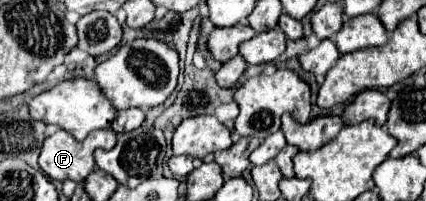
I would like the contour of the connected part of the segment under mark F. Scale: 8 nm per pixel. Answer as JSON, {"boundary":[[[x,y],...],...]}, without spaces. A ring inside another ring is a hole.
{"boundary":[[[110,128],[94,130],[90,132],[82,142],[76,142],[66,130],[58,130],[56,134],[48,136],[44,140],[38,164],[40,168],[48,174],[50,180],[74,180],[74,182],[84,182],[86,176],[94,170],[94,150],[96,148],[114,148],[116,144],[116,134]]]}

